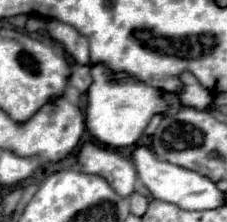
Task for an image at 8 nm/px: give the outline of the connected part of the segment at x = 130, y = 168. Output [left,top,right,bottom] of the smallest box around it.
[78,143,136,199]

